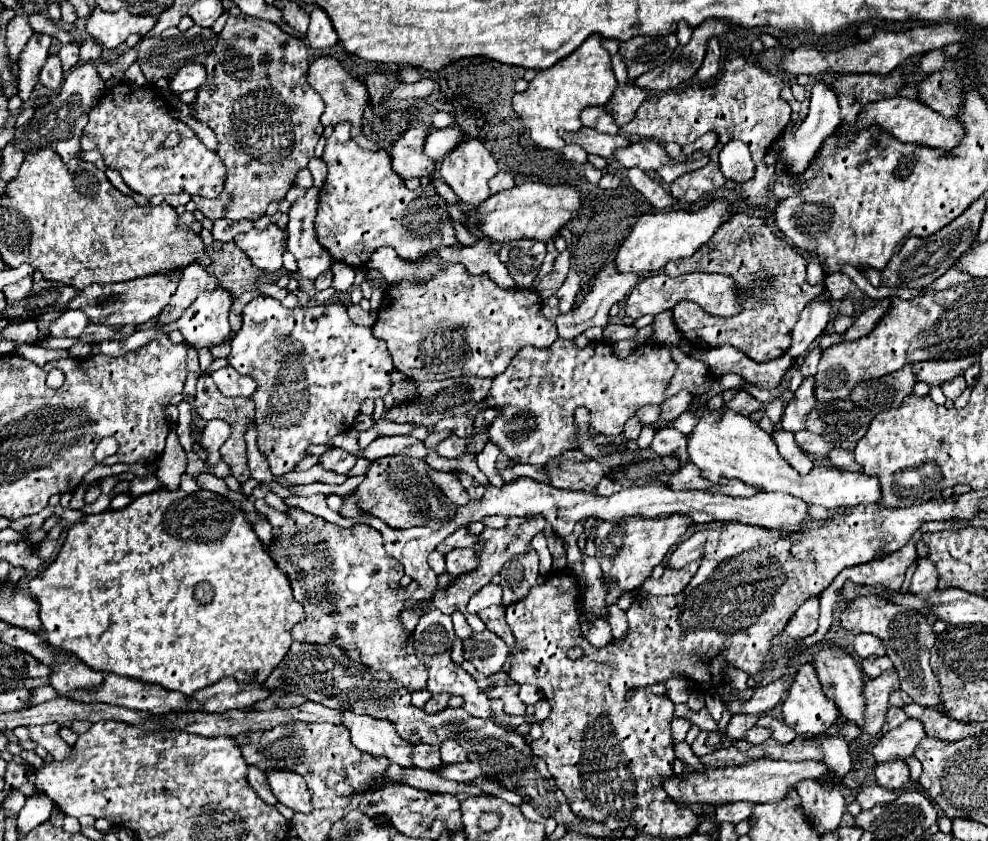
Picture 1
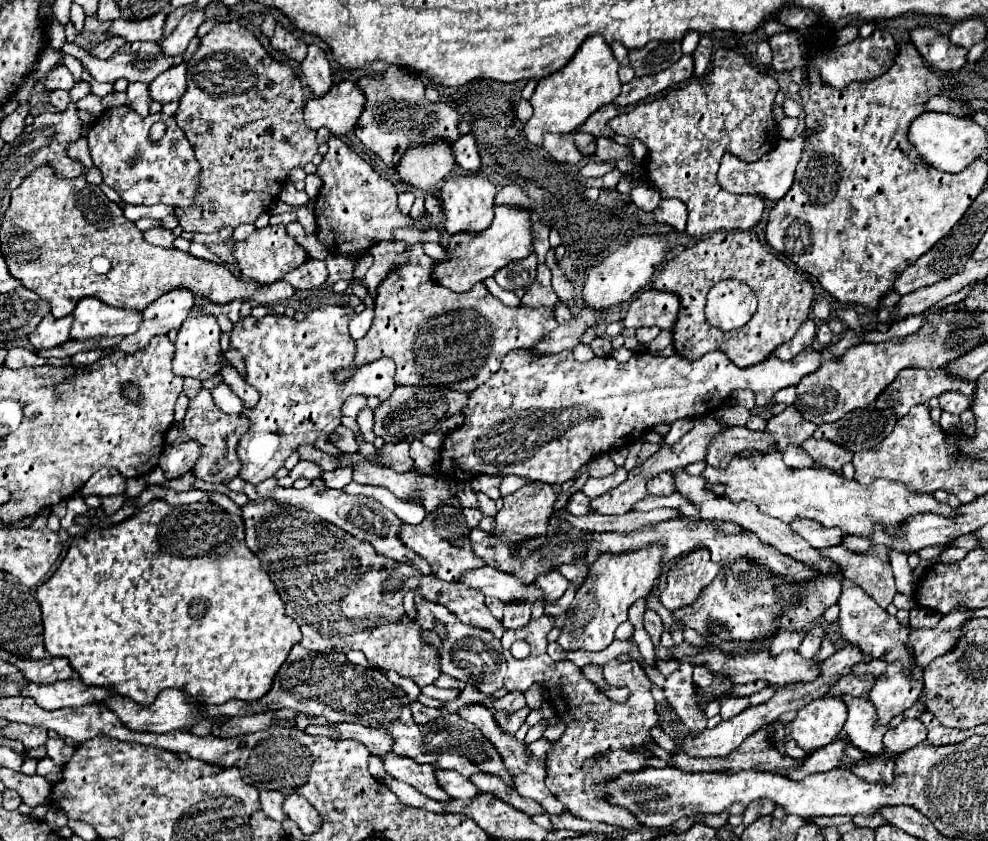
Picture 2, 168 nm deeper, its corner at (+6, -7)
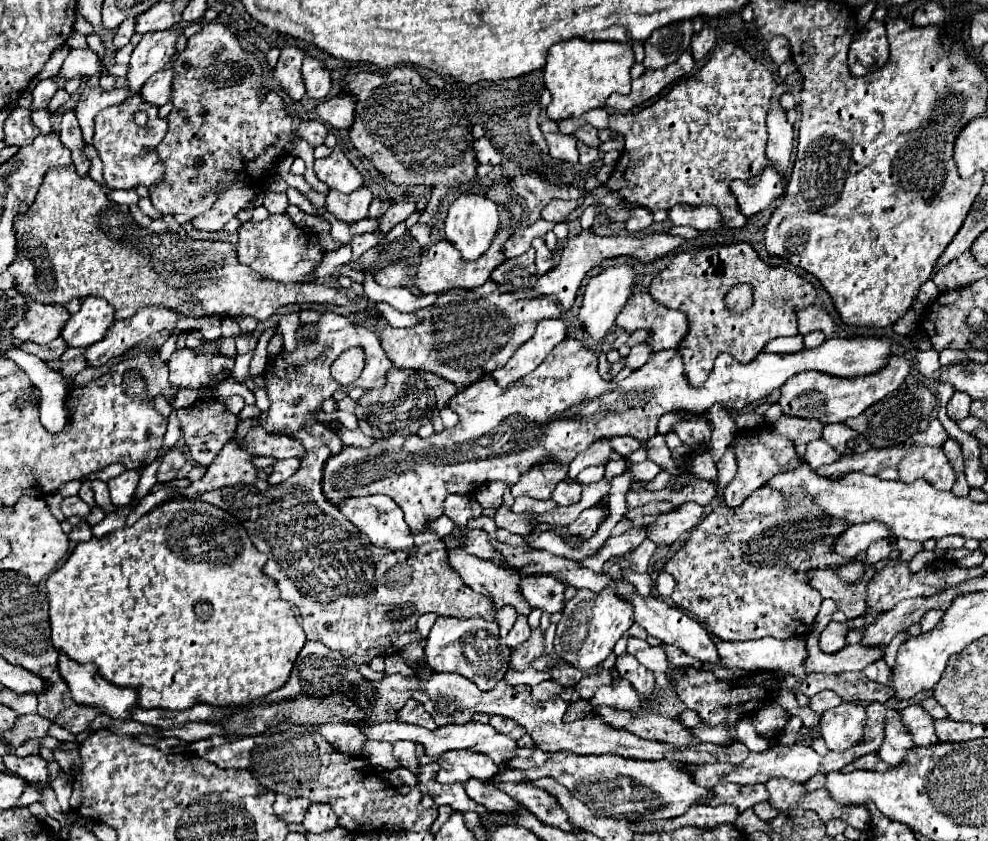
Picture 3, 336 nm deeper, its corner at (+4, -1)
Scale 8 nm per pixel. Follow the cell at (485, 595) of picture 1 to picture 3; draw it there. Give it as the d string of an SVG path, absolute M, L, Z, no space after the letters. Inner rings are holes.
M505 608L505 610L497 610L497 624L501 628L501 636L505 638L505 634L509 634L509 630L513 628L513 622L517 620L517 612L513 608Z

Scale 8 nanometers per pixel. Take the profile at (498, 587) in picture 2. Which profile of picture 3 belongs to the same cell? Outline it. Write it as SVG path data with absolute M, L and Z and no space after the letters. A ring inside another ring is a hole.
M527 576L521 580L521 592L527 602L547 614L555 614L565 608L565 590L567 586L551 576Z

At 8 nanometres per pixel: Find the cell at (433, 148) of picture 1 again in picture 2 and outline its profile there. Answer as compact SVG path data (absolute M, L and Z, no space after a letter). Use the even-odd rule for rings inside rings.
M471 134L459 136L459 140L455 140L455 144L451 144L451 150L453 150L455 162L457 162L463 170L469 170L469 172L479 170L481 160L479 160L477 146L475 146L475 140L473 140Z

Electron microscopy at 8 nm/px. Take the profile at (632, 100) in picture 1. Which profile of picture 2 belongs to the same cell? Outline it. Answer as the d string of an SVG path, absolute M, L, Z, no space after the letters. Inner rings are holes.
M607 104L605 108L599 108L591 118L587 118L585 124L579 130L581 132L585 130L585 132L589 132L593 136L607 136L607 138L611 138L615 132L611 128L607 128L607 122L613 116L617 116L617 114L621 114L621 108L617 108L615 104Z

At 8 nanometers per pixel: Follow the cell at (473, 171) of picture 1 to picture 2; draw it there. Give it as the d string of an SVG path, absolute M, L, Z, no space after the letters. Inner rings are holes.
M463 174L451 176L441 186L441 198L445 206L445 230L449 234L455 232L479 232L485 230L493 220L493 196L497 188L481 174Z

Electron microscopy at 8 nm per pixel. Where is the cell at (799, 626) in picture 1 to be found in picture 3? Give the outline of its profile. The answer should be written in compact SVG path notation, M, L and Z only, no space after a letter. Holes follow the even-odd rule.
M831 622L823 632L821 632L821 640L819 640L819 646L823 652L827 654L835 654L837 650L845 648L847 644L847 634L849 634L849 624L843 622Z

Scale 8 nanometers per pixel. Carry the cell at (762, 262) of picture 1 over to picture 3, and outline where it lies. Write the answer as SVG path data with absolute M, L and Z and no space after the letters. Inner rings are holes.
M747 242L679 252L669 266L651 280L649 294L661 306L683 310L689 318L691 328L679 346L679 354L685 362L685 378L695 388L705 384L717 354L727 352L747 364L765 348L769 340L779 336L795 336L795 310L815 304L817 296L815 288L799 274L781 266L765 266ZM735 284L749 284L753 288L753 306L745 310L745 314L733 314L725 304L725 296Z

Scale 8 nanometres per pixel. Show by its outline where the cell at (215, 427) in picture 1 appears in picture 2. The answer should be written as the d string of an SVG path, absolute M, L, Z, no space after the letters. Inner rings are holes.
M195 440L167 446L159 460L159 466L163 468L167 478L177 478L195 466L195 460L199 460L199 452L203 452L203 448L199 448L199 442Z

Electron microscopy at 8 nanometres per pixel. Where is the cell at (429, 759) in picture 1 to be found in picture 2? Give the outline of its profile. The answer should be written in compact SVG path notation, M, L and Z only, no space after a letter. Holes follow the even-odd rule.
M435 766L435 778L437 784L453 798L473 798L479 794L479 790L469 782L469 778L463 778L457 772L441 770Z

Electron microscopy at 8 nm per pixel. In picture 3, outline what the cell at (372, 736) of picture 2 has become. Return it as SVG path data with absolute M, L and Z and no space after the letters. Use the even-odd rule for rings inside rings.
M395 742L393 744L393 756L401 760L403 768L409 768L413 774L419 770L419 760L417 760L417 748L411 742Z

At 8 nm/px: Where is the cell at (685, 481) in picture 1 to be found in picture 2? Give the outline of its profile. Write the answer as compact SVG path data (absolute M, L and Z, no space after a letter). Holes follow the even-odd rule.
M661 472L653 480L649 480L647 490L649 490L649 494L657 494L657 496L673 494L675 492L675 474L673 472Z

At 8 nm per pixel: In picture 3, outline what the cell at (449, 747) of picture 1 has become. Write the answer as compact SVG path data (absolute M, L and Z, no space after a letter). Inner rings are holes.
M449 750L441 756L437 764L439 770L435 774L435 780L441 784L457 784L471 778L485 782L499 772L497 764L491 758L473 750Z

